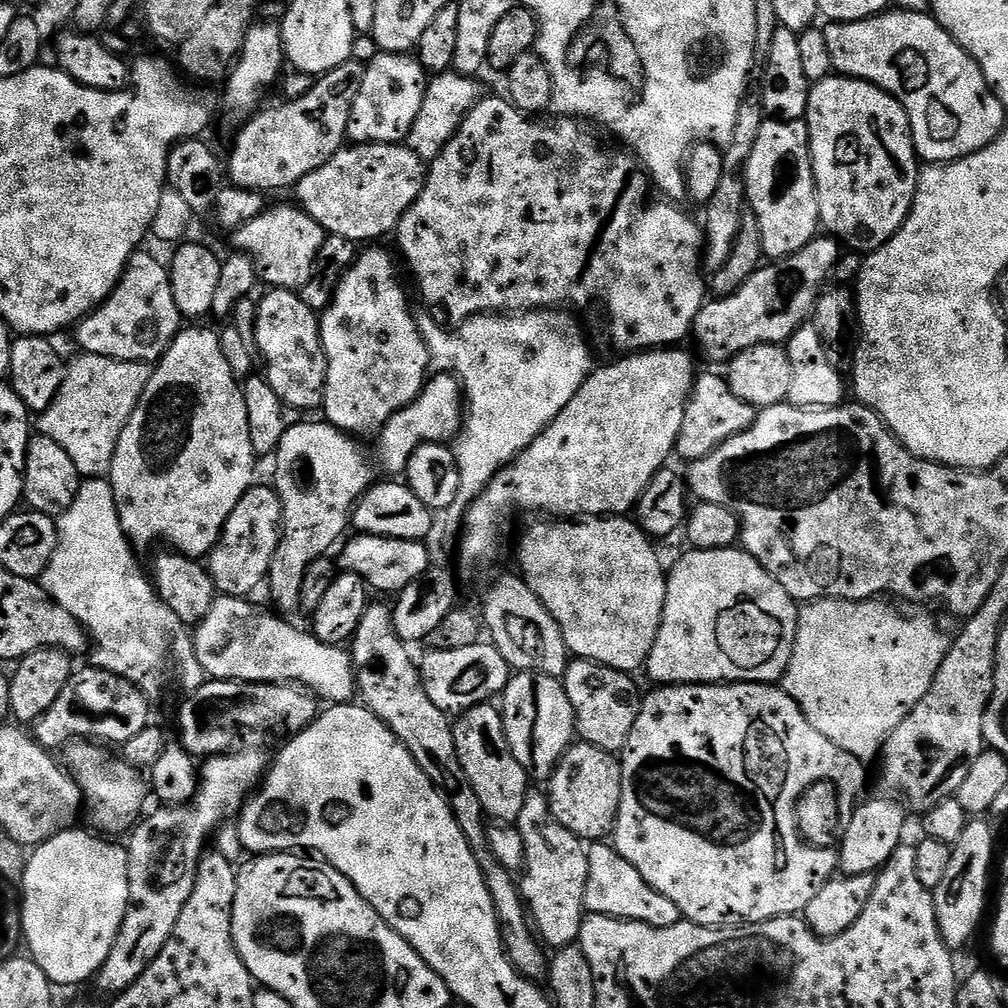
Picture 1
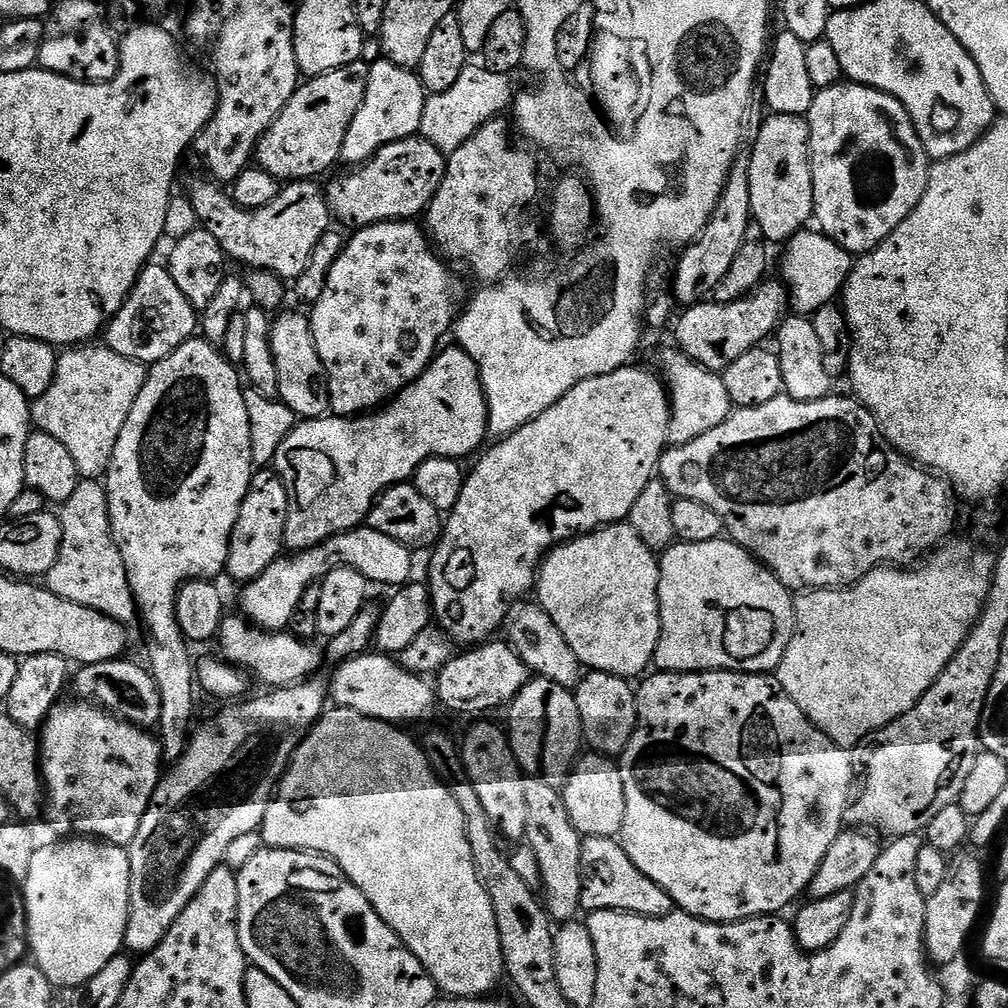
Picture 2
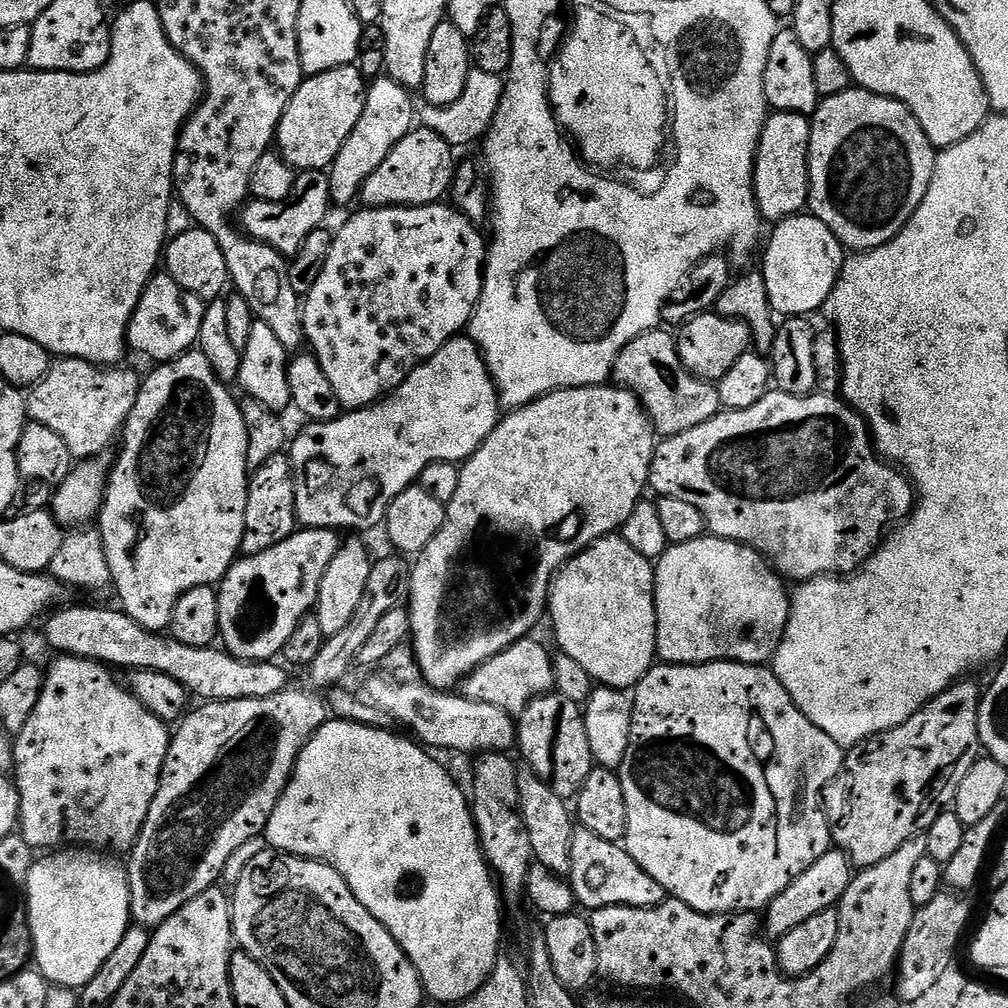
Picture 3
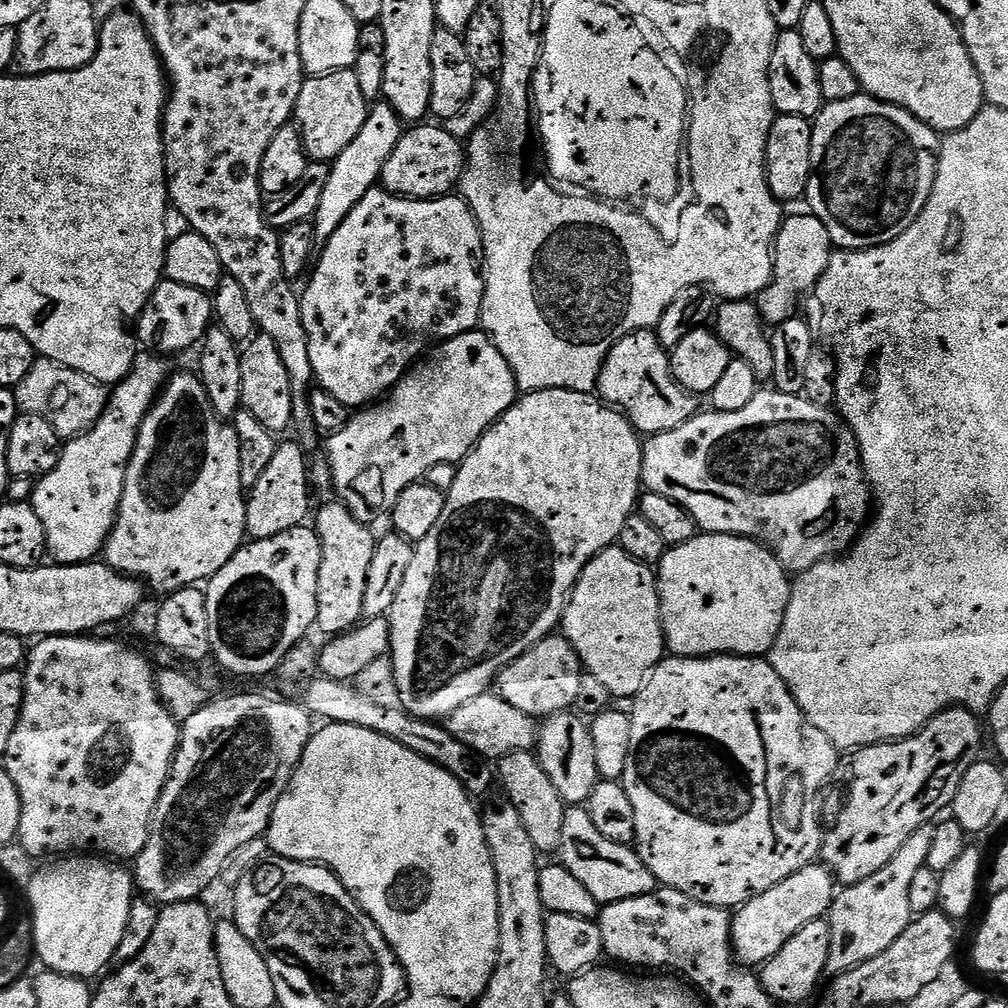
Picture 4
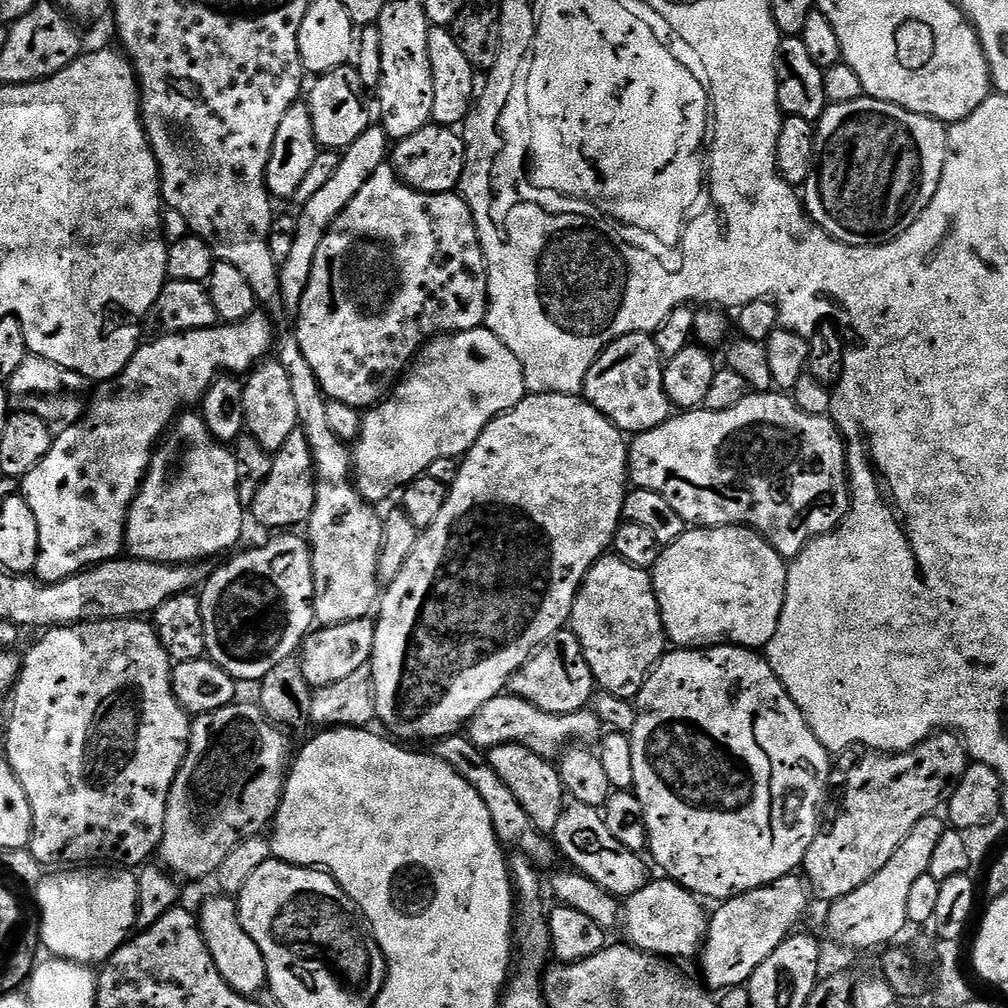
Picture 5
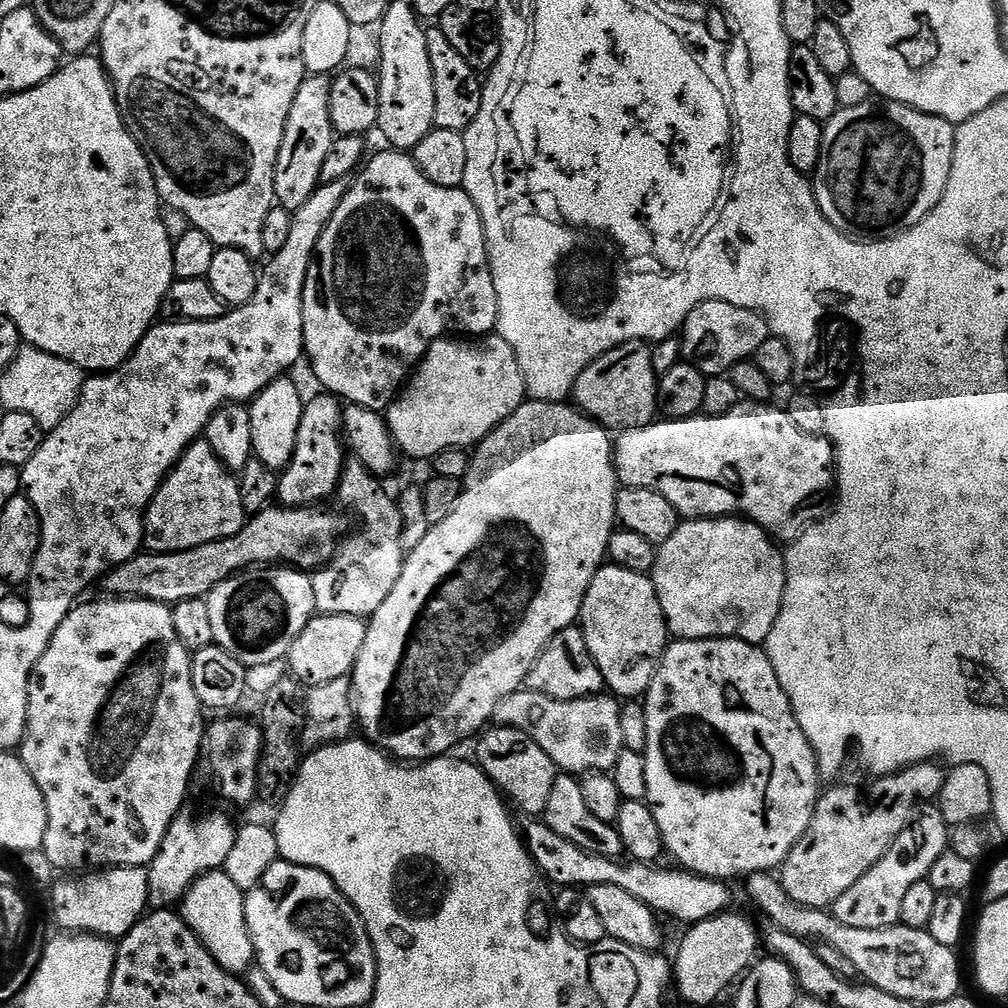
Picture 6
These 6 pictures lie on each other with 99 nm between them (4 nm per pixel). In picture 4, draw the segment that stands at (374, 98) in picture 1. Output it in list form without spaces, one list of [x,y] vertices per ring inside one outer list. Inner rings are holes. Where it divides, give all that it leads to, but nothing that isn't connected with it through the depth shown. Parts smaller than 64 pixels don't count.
[[[376,102],[371,105],[366,126],[358,130],[358,138],[338,154],[338,158],[331,161],[330,178],[326,178],[326,190],[322,190],[322,202],[318,202],[318,210],[314,217],[316,225],[316,243],[323,246],[328,239],[346,222],[346,214],[354,210],[362,198],[371,188],[380,184],[380,175],[386,166],[386,158],[394,154],[394,146],[398,146],[402,135],[402,121],[400,115],[387,102]],[[401,127],[401,128],[400,128]]]

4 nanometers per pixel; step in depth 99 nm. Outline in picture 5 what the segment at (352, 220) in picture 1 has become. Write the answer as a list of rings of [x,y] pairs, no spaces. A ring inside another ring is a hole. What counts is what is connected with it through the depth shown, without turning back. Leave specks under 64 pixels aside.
[[[433,122],[418,130],[418,134],[410,134],[410,138],[395,141],[390,152],[390,163],[396,169],[397,176],[414,190],[426,194],[456,192],[468,164],[465,137],[456,132],[459,131],[455,127]]]

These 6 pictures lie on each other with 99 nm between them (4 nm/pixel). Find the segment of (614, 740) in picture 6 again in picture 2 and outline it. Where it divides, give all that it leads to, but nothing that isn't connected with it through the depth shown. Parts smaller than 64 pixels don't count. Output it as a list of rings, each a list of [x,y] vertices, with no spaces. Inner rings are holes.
[[[365,654],[353,656],[351,660],[345,660],[330,680],[330,700],[335,707],[349,708],[363,716],[369,716],[375,720],[383,720],[385,724],[393,726],[408,726],[404,724],[416,724],[419,720],[428,720],[438,709],[435,687],[425,677],[415,676],[405,670],[391,655]]]

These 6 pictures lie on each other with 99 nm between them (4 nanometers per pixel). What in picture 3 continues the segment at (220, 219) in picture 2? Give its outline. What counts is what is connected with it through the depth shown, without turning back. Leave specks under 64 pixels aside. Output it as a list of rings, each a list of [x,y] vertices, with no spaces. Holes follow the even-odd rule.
[[[327,171],[302,172],[296,177],[294,190],[290,190],[290,198],[282,198],[282,202],[249,199],[239,213],[238,224],[252,239],[278,250],[285,258],[291,258],[314,230],[325,227],[327,220],[324,219],[328,216],[328,208],[332,207]]]

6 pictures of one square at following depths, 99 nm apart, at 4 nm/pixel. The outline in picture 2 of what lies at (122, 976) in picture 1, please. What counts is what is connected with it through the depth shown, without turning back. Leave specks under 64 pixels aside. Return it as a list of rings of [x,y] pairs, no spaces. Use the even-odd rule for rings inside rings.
[[[309,678],[287,688],[273,688],[265,696],[253,695],[243,702],[233,703],[220,712],[209,724],[193,731],[188,748],[180,760],[167,769],[166,783],[152,797],[148,813],[138,826],[131,844],[127,845],[130,858],[130,902],[128,921],[124,931],[124,948],[129,953],[147,954],[155,950],[158,942],[166,938],[166,930],[174,926],[174,918],[186,910],[190,898],[198,894],[202,882],[224,864],[230,842],[244,834],[259,833],[260,824],[268,809],[268,803],[276,795],[276,789],[288,770],[293,752],[312,725],[324,715],[330,700],[330,692],[317,678]]]

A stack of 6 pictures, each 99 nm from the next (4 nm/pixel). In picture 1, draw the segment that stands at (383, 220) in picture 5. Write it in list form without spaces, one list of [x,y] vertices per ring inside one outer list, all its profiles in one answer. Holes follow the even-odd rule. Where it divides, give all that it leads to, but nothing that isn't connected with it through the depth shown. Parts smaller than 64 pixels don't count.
[[[368,246],[368,248],[359,253],[356,261],[350,266],[350,270],[342,278],[342,282],[338,286],[338,290],[334,294],[334,298],[330,302],[330,306],[319,317],[320,337],[322,338],[322,346],[326,354],[326,362],[328,369],[326,370],[326,386],[324,387],[324,402],[322,405],[323,419],[331,424],[333,428],[337,428],[339,432],[347,432],[353,438],[361,438],[360,436],[368,436],[379,433],[384,423],[398,410],[402,410],[410,402],[414,402],[418,398],[418,394],[425,386],[426,377],[430,372],[430,361],[428,359],[428,351],[424,345],[424,339],[420,337],[420,331],[416,325],[416,316],[414,312],[408,309],[408,296],[404,293],[404,284],[400,281],[400,276],[396,273],[397,257],[387,252],[386,249],[380,248],[384,246]]]

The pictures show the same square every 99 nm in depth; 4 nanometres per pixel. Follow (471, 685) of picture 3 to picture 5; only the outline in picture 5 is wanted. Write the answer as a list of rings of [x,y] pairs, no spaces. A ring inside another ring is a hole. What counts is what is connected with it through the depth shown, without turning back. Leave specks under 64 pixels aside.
[[[571,630],[555,632],[541,648],[532,653],[526,663],[511,678],[511,695],[546,710],[546,714],[574,714],[583,712],[593,703],[598,685],[586,662],[582,642]]]

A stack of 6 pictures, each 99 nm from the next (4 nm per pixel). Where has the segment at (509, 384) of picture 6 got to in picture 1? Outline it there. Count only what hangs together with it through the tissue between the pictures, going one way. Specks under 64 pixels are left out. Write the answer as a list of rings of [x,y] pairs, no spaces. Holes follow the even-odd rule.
[[[436,374],[425,383],[414,402],[398,410],[384,423],[378,433],[380,441],[376,444],[376,456],[388,472],[403,473],[408,467],[414,450],[423,444],[442,444],[451,441],[462,427],[466,415],[462,403],[460,381],[452,374]],[[301,422],[295,424],[289,432],[287,432],[282,438],[282,442],[274,453],[274,461],[276,460],[276,481],[274,481],[274,487],[276,493],[280,495],[280,501],[282,502],[282,510],[284,511],[284,527],[280,529],[280,545],[278,550],[274,554],[272,559],[272,565],[268,571],[268,579],[266,581],[266,588],[272,591],[272,600],[281,608],[279,611],[284,612],[296,612],[300,607],[300,591],[302,590],[302,574],[306,574],[306,566],[310,566],[310,562],[314,562],[319,556],[328,556],[331,553],[331,548],[337,547],[336,539],[343,534],[344,531],[349,531],[350,521],[352,519],[352,510],[356,507],[357,500],[372,487],[374,483],[374,477],[372,477],[372,464],[368,461],[368,456],[359,448],[357,441],[353,437],[349,436],[347,432],[339,432],[337,428],[333,428],[331,424],[327,422],[319,422],[320,424],[307,424],[307,422]]]

